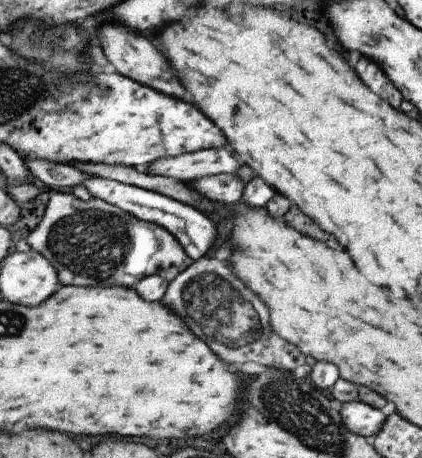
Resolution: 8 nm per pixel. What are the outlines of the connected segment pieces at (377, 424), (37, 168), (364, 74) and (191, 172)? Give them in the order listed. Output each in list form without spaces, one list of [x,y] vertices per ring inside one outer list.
[[[360,400],[342,403],[339,410],[343,423],[358,436],[373,437],[386,420],[382,411]]]
[[[42,159],[24,160],[26,166],[32,171],[34,178],[44,182],[51,191],[70,191],[74,186],[82,185],[84,181],[94,176],[68,163],[53,163]]]
[[[361,56],[356,72],[358,72],[360,80],[362,80],[372,92],[376,92],[376,94],[378,94],[382,100],[386,100],[392,108],[400,108],[400,104],[402,104],[405,98],[381,68],[382,67],[379,67],[374,61]]]
[[[226,147],[202,149],[175,157],[159,158],[145,166],[144,170],[149,175],[172,176],[176,180],[186,182],[204,175],[236,173],[240,165],[230,147]]]

